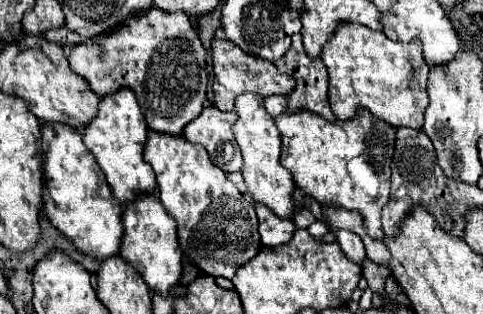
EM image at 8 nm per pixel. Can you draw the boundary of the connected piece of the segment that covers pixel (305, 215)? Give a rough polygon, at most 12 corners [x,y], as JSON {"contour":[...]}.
{"contour":[[303,208],[291,221],[297,229],[307,229],[315,218]]}

